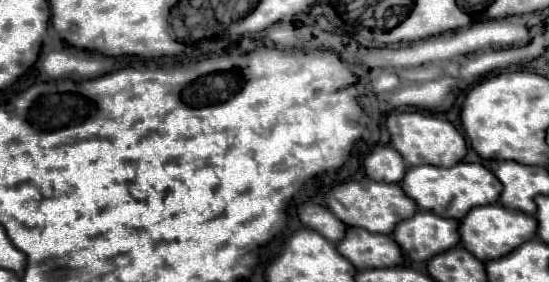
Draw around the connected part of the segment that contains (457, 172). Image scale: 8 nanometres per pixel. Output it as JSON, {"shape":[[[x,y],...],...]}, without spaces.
{"shape":[[[458,163],[454,167],[418,165],[406,173],[402,189],[418,203],[420,209],[460,221],[472,207],[496,203],[502,193],[502,183],[488,167],[480,163]]]}

